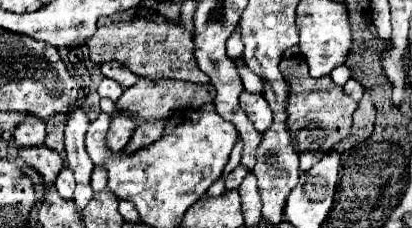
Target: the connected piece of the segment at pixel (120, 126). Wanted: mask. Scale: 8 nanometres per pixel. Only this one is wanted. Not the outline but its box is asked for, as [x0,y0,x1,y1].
[106,113,136,153]

